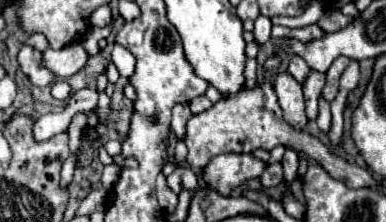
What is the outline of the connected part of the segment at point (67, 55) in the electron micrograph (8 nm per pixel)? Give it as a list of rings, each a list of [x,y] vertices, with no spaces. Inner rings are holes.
[[[78,41],[62,47],[62,49],[46,49],[44,65],[52,69],[58,77],[68,77],[78,73],[88,61],[88,53],[82,49]]]

